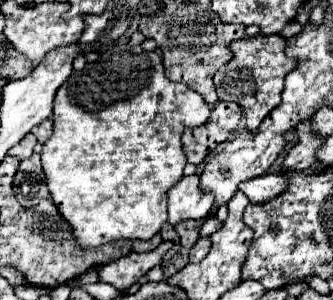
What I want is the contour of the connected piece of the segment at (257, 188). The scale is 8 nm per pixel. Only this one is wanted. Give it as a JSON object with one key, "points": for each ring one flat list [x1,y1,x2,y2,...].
{"points":[[266,174,242,182,240,190,248,196,248,200,252,200,252,204,262,204,276,198,284,190,284,186,286,178,282,178,280,174]]}

